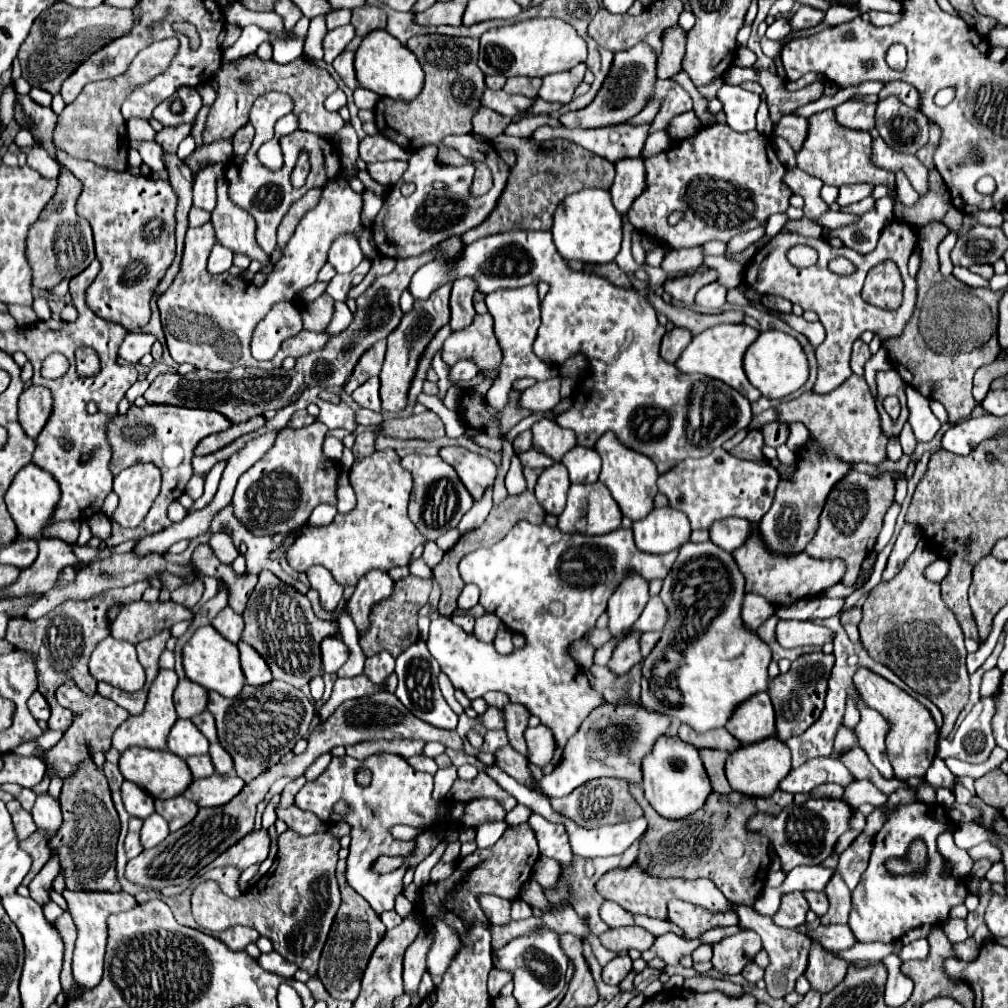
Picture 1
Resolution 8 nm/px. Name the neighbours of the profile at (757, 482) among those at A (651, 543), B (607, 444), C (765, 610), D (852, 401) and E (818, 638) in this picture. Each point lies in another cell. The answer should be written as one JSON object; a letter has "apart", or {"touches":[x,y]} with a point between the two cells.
{"A":{"touches":[684,514]},"B":{"touches":[656,484]},"C":"apart","D":{"touches":[772,501]},"E":"apart"}

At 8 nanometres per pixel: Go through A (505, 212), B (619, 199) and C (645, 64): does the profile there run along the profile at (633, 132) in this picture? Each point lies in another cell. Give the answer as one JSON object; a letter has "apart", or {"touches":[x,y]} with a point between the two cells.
{"A":{"touches":[575,143]},"B":{"touches":[627,157]},"C":{"touches":[590,127]}}

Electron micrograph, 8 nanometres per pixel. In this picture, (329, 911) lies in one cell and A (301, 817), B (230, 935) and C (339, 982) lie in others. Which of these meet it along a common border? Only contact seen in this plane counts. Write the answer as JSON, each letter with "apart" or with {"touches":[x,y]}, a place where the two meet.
{"A":{"touches":[306,834]},"B":{"touches":[236,925]},"C":{"touches":[333,918]}}

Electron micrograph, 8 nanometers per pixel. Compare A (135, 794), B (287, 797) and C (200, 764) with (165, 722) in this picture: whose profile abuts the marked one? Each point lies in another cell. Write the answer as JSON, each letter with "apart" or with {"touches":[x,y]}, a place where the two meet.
{"A":"apart","B":"apart","C":"apart"}

